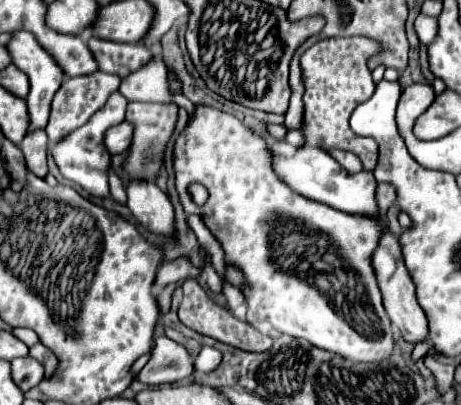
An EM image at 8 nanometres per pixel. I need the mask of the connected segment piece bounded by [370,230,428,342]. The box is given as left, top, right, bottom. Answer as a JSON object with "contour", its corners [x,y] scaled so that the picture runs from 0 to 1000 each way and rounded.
{"contour":[[[837,568],[829,573],[824,583],[824,598],[816,607],[816,617],[807,622],[807,662],[816,672],[816,691],[820,691],[820,706],[829,716],[829,751],[833,751],[833,765],[842,775],[842,785],[850,790],[850,800],[868,815],[872,835],[881,844],[911,844],[911,840],[924,840],[928,835],[928,790],[924,790],[924,775],[915,770],[902,731],[898,731],[898,696],[876,657],[876,642],[872,642],[872,622],[868,622],[868,602],[863,602],[863,588]]]}

